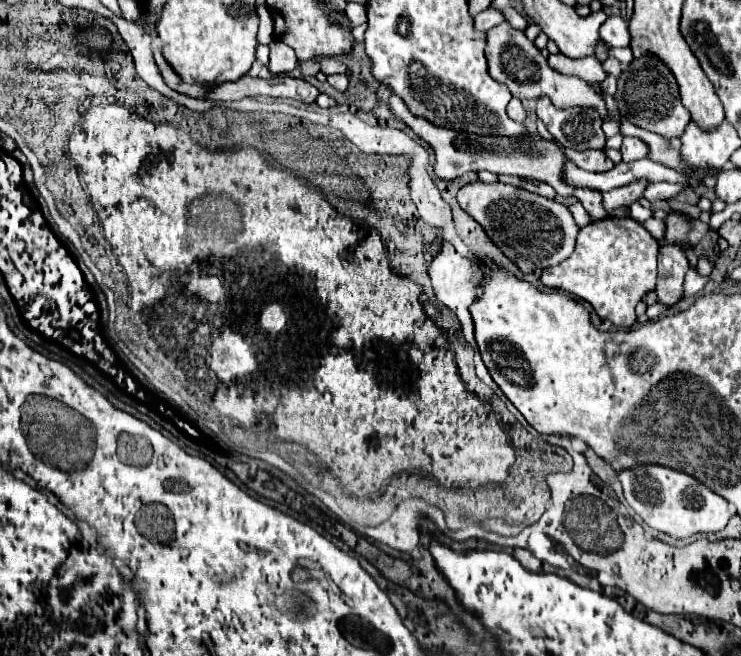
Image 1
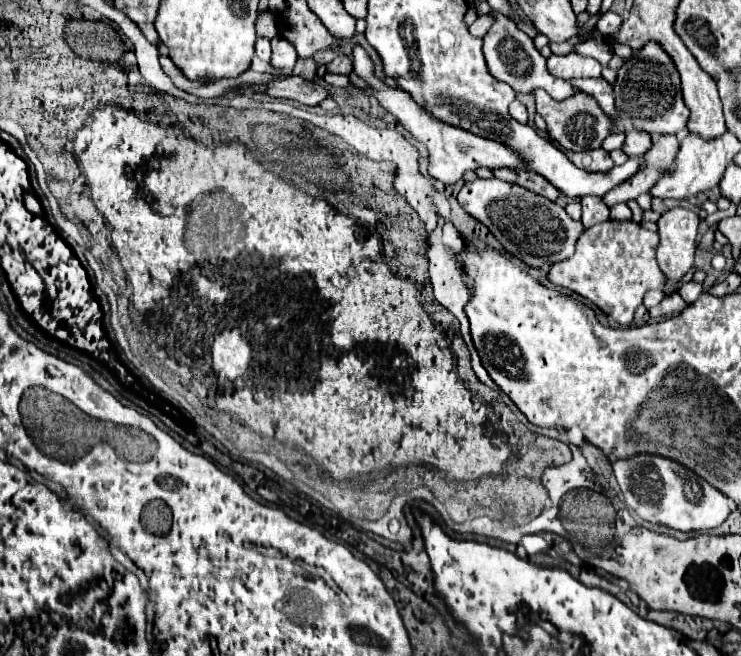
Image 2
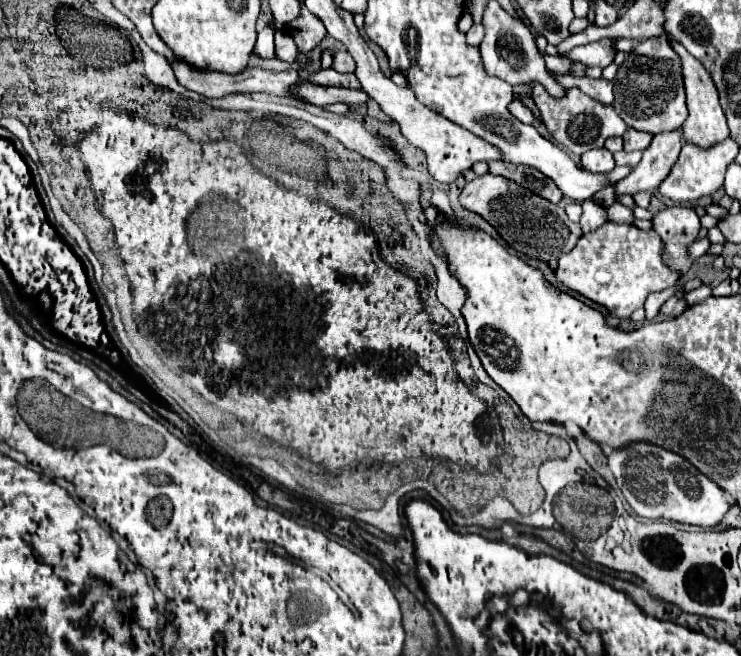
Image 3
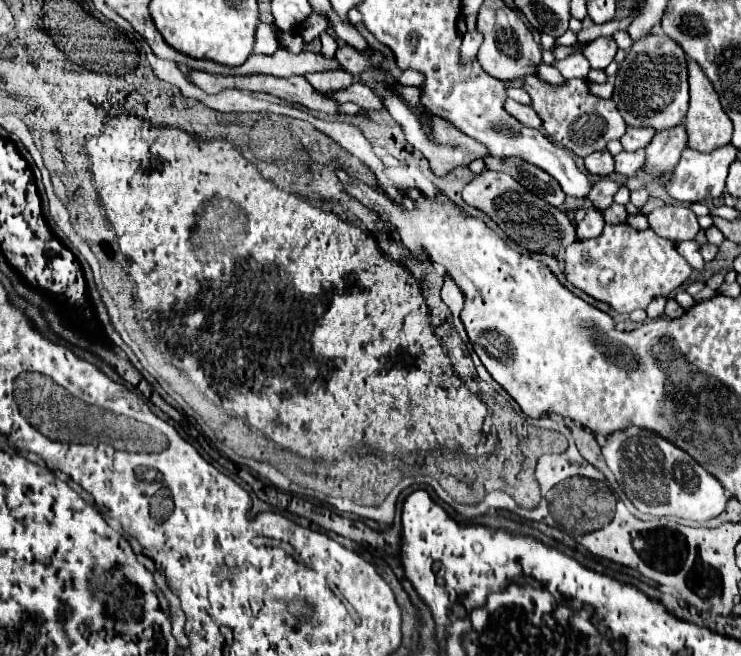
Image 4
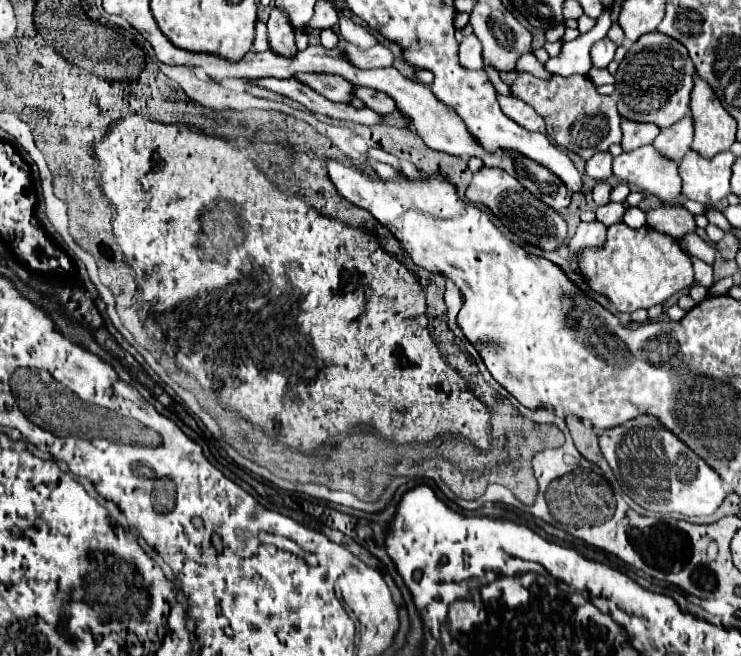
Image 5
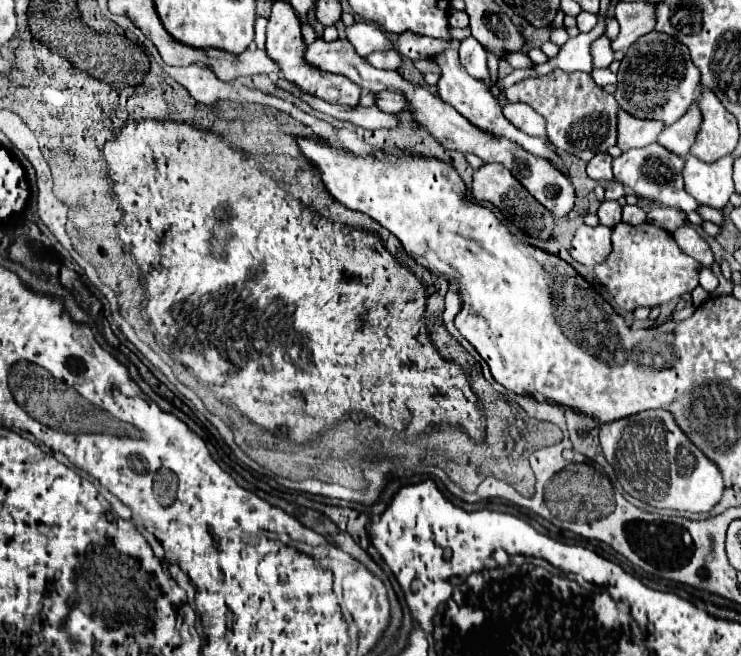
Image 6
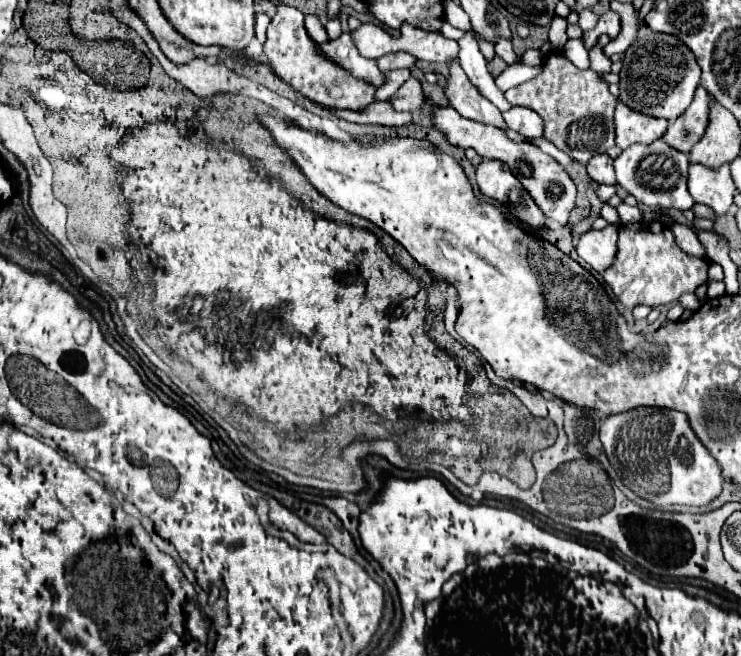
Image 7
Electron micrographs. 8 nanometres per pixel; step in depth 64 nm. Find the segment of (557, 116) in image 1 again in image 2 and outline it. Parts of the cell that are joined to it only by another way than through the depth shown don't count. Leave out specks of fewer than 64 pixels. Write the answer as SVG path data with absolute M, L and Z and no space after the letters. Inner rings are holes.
M540 88L534 92L536 96L536 112L546 120L548 126L548 134L566 150L572 152L584 152L584 150L592 150L592 148L600 148L604 138L612 134L612 126L614 120L598 106L598 102L584 94L584 92L574 92L570 98L558 102L552 100L546 92L542 92Z

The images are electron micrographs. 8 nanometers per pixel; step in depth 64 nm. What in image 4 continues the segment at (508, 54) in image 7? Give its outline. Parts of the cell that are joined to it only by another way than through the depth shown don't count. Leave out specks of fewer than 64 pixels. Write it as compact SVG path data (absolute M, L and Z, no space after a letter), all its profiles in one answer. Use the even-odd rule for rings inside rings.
M540 62L540 64L536 66L536 74L538 74L542 80L550 82L550 84L562 84L562 82L566 80L566 78L562 78L562 74L560 74L556 68L546 66L544 62Z

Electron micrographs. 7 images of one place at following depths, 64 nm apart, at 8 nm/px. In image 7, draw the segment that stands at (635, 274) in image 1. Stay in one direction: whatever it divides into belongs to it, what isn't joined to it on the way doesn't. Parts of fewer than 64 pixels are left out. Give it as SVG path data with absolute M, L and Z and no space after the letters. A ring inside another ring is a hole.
M636 222L636 224L622 224L620 226L616 260L614 260L612 268L608 268L608 272L604 272L602 276L604 276L606 284L612 286L614 294L618 296L618 300L626 308L634 308L636 304L646 304L646 306L654 308L654 306L662 306L662 304L672 304L682 294L694 292L700 284L704 284L708 280L708 268L710 268L710 262L706 258L690 256L678 248L674 234L670 232L670 228L666 224L662 224L662 222Z

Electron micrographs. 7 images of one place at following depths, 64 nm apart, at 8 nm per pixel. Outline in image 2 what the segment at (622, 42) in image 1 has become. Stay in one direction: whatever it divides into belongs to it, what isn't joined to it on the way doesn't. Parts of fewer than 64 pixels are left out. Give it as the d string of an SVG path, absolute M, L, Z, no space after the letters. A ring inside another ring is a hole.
M604 12L604 14L600 14L596 28L598 28L604 36L610 36L610 34L614 34L616 28L620 26L620 20L622 20L622 16L618 16L618 14L614 14L614 12Z

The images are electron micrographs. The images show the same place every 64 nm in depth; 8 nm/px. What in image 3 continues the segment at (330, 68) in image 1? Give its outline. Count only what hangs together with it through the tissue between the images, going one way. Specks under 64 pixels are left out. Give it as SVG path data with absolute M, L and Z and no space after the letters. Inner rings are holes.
M340 50L334 54L334 64L332 64L334 70L338 72L354 72L356 70L356 62L354 58L350 56L348 50Z

